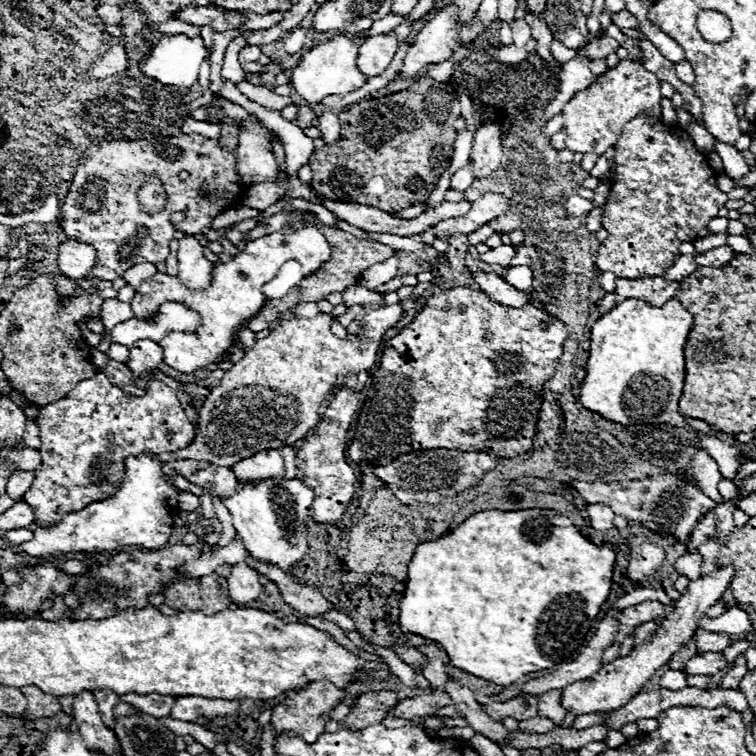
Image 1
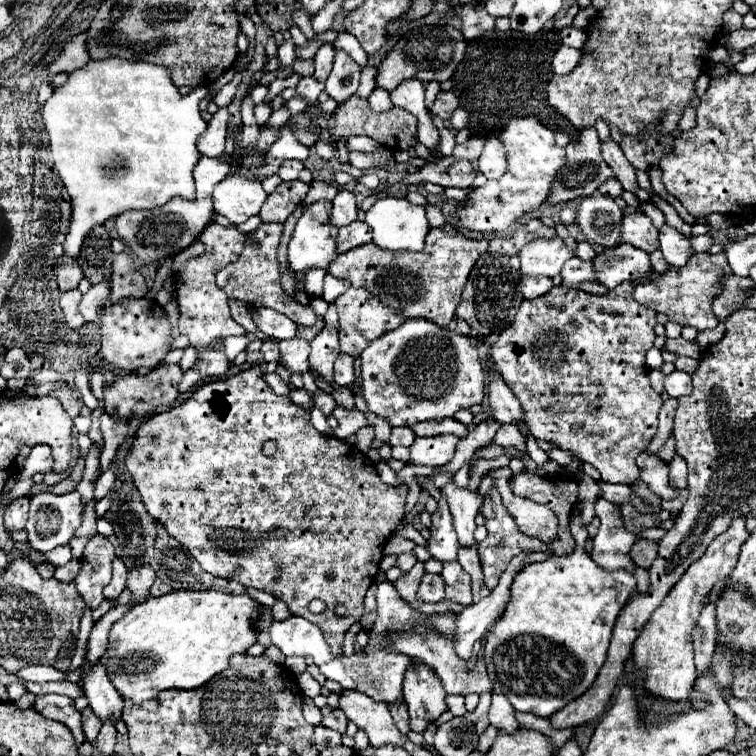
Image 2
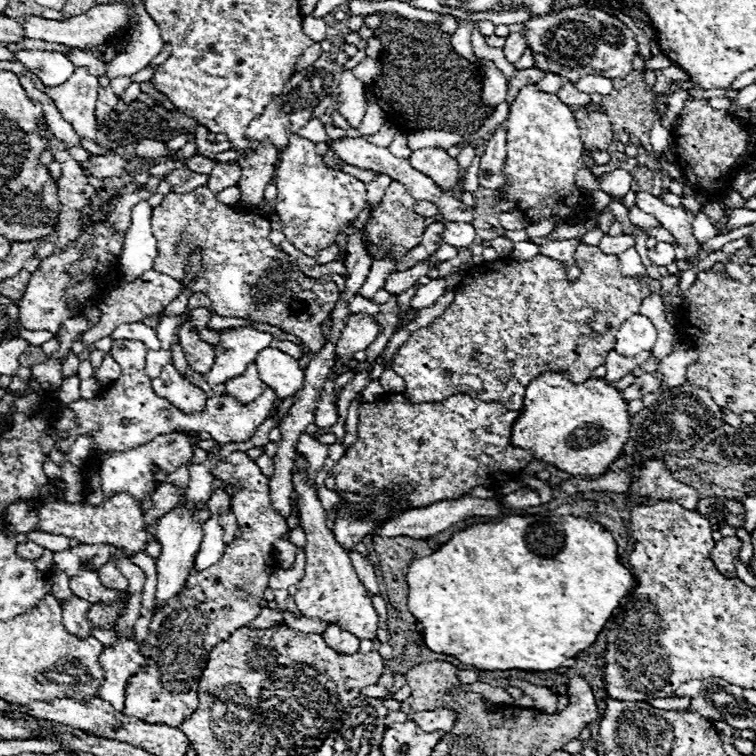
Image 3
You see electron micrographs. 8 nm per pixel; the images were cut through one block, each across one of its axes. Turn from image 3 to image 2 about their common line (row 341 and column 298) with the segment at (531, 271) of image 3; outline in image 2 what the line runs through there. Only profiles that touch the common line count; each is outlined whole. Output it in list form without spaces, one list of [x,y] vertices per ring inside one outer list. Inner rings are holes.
[[[252,366],[248,370],[242,370],[238,372],[236,376],[230,376],[226,380],[218,380],[218,382],[210,382],[210,384],[204,384],[200,390],[194,392],[194,396],[184,402],[182,406],[176,406],[176,408],[170,408],[166,412],[160,412],[156,416],[152,416],[144,426],[140,426],[140,430],[136,432],[136,440],[126,456],[126,468],[128,472],[132,474],[132,480],[142,496],[142,502],[148,510],[148,514],[162,522],[162,526],[166,528],[166,532],[178,540],[198,562],[200,566],[218,576],[218,578],[226,578],[226,580],[234,580],[234,582],[240,582],[242,586],[254,586],[258,590],[264,590],[268,594],[272,594],[274,598],[280,598],[288,604],[290,612],[294,616],[302,616],[310,622],[314,622],[324,638],[326,638],[326,644],[330,646],[332,650],[332,656],[334,658],[340,658],[342,656],[342,642],[344,642],[344,634],[348,632],[348,628],[360,620],[360,616],[364,614],[364,596],[366,596],[366,590],[370,588],[376,572],[378,572],[378,566],[380,566],[380,560],[382,560],[382,550],[384,550],[384,544],[386,540],[392,536],[398,520],[404,518],[404,510],[406,510],[406,496],[408,496],[408,486],[390,486],[390,484],[384,484],[374,468],[374,464],[370,462],[370,458],[366,454],[362,454],[356,446],[352,444],[346,444],[344,440],[338,440],[334,436],[326,436],[326,434],[320,434],[312,424],[310,424],[310,412],[294,406],[290,402],[290,398],[286,396],[276,396],[270,386],[264,382],[262,378],[262,370],[258,366]],[[266,440],[276,440],[278,442],[278,450],[272,458],[266,458],[262,454],[262,444]],[[312,598],[320,598],[324,600],[326,604],[326,610],[320,612],[320,614],[312,614],[308,610],[308,602]],[[336,606],[346,606],[348,608],[348,614],[344,618],[338,618],[334,614],[334,608]]]

